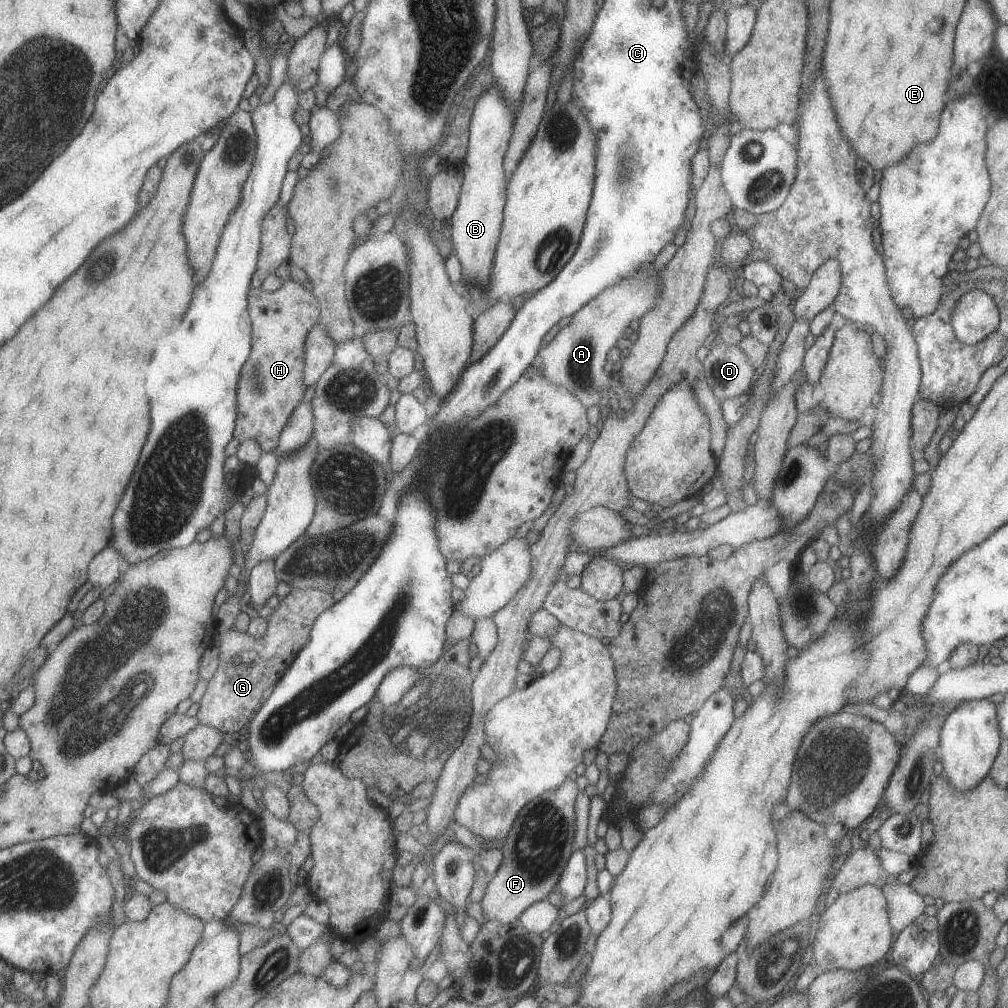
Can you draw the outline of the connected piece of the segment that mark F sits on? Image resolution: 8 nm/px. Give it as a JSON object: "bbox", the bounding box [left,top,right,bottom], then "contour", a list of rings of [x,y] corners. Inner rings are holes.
{"bbox":[481,777,578,924],"contour":[[[568,777],[556,790],[536,795],[523,806],[514,828],[504,840],[504,862],[490,878],[481,900],[484,922],[496,919],[510,924],[521,919],[529,906],[543,901],[554,891],[568,859],[575,851],[575,802],[578,791],[576,781]]]}

